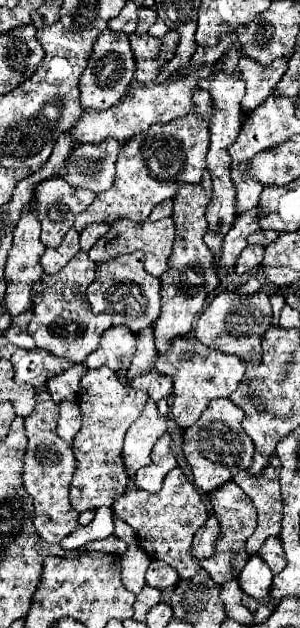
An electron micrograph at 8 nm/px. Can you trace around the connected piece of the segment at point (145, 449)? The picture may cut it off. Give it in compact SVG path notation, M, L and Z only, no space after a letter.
M147 401L141 417L129 427L125 435L123 459L127 469L137 471L151 463L151 451L159 435L167 431L167 417L157 411L157 403Z

